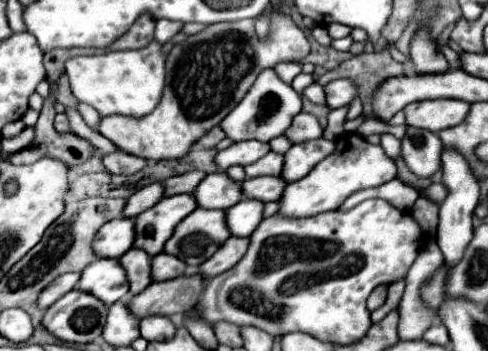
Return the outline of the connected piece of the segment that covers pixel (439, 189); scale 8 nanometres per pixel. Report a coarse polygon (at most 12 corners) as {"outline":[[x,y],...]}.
{"outline":[[431,184],[425,190],[425,196],[441,204],[447,196],[443,184]]}

